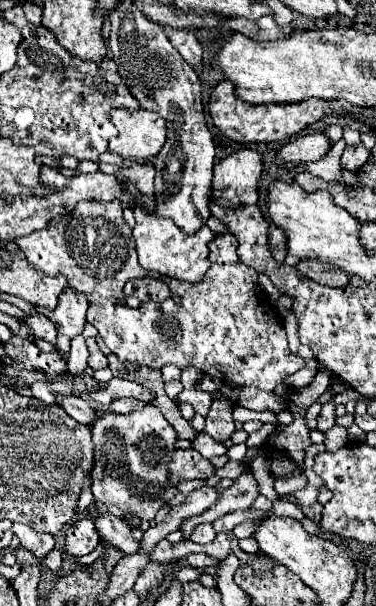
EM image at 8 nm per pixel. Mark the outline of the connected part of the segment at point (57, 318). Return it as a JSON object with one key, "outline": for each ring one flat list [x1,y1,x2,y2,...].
{"outline":[[67,287,67,291,63,291,63,295,59,295,59,305,57,309,50,313,47,309,36,306,36,312,47,316,57,327,59,333,67,335,69,339,79,335,83,331,85,325,85,313,87,313,87,297,71,287]]}

